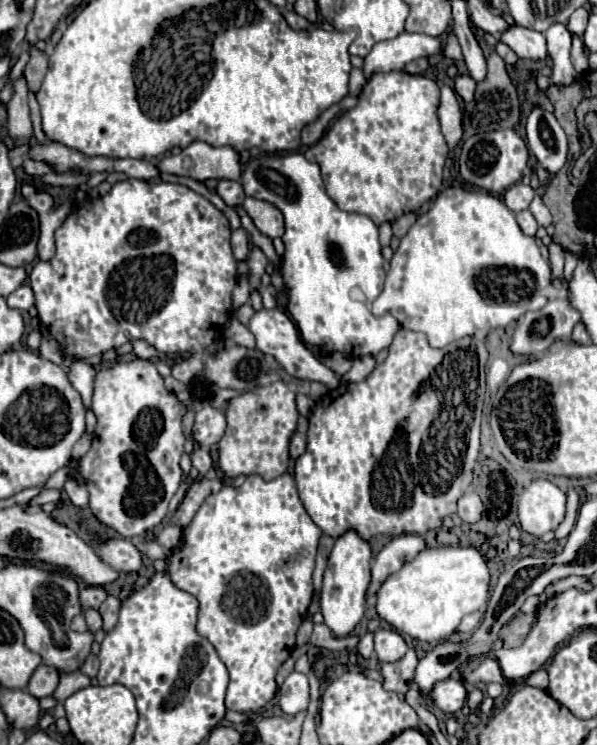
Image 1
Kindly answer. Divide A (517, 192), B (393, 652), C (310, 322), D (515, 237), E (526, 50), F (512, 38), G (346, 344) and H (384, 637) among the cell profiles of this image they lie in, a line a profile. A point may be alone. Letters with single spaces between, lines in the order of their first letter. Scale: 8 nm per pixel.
A
B H
C G
D
E F

